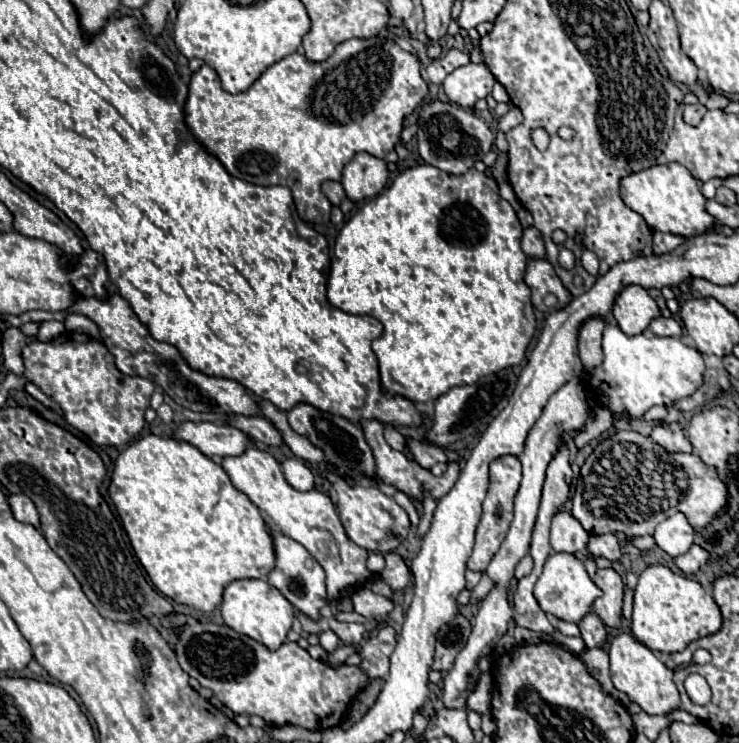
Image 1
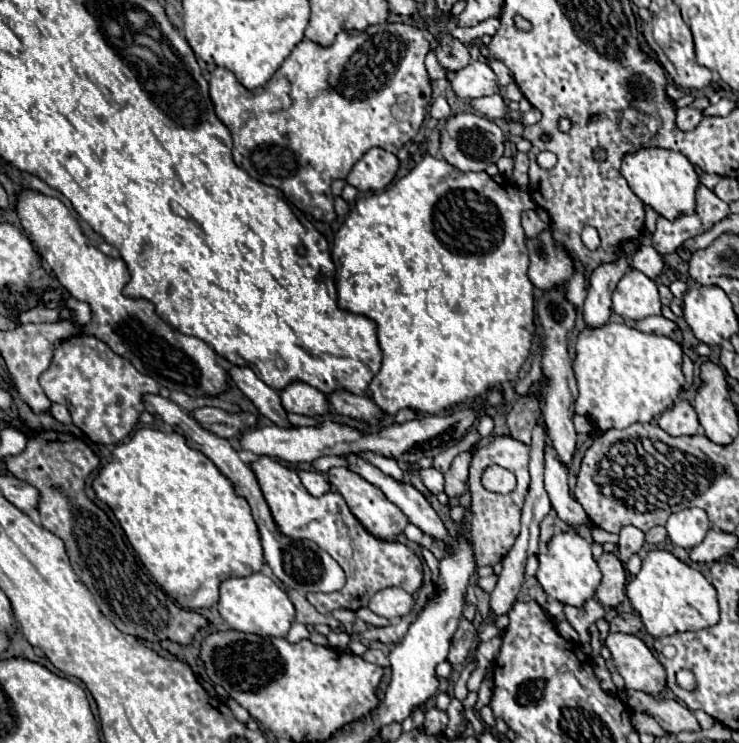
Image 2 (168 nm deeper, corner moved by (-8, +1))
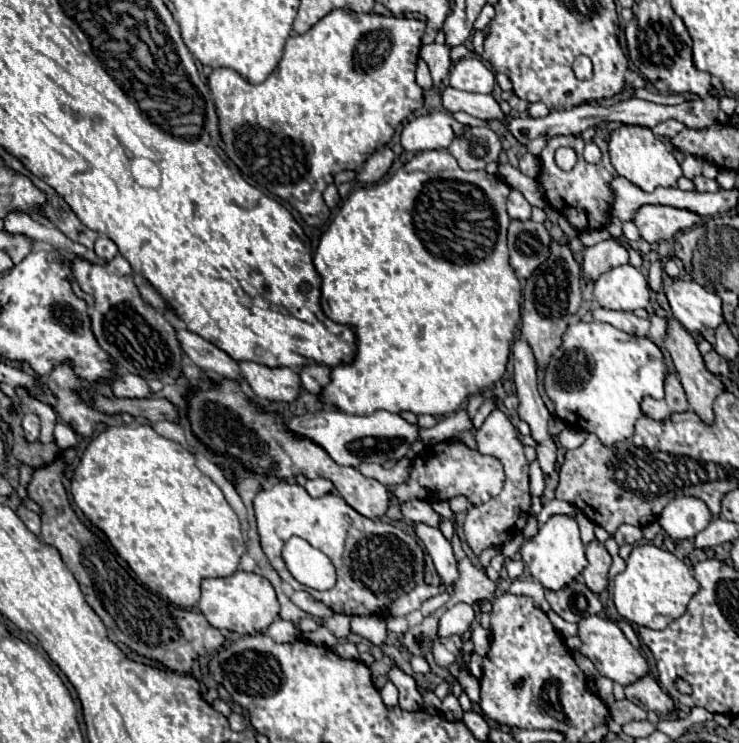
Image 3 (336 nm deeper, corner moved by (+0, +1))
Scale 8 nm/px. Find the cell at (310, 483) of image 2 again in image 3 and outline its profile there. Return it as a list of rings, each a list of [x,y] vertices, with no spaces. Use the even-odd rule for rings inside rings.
[[[318,477],[318,479],[308,481],[308,483],[304,485],[304,489],[308,491],[308,495],[310,495],[310,497],[322,497],[322,495],[326,495],[326,493],[330,493],[330,491],[334,489],[334,483],[332,483],[332,481],[328,481],[328,479]]]

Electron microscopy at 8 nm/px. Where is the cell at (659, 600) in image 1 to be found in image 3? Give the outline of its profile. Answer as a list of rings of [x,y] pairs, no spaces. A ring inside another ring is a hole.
[[[652,543],[634,545],[630,557],[626,559],[626,569],[614,579],[614,605],[630,623],[650,629],[664,629],[686,611],[688,601],[698,587],[700,585],[692,577],[690,569],[670,551],[654,547]]]

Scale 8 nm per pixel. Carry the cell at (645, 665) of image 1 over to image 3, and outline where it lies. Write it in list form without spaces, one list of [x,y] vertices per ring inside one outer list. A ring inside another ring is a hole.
[[[592,615],[592,617],[578,621],[578,633],[565,639],[565,644],[568,648],[578,649],[584,657],[588,657],[596,665],[602,677],[608,677],[620,685],[630,685],[648,673],[646,659],[638,653],[638,649],[632,647],[632,643],[626,639],[622,629],[606,617]]]

